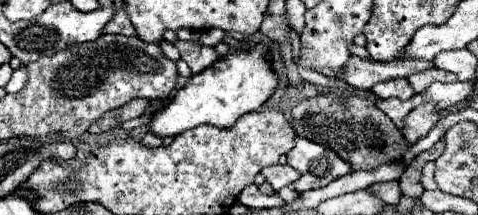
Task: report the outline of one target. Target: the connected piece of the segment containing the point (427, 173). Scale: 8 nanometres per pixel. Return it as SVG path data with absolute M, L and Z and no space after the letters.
M428 162L422 170L422 186L426 190L436 190L436 182L434 182L434 162Z

